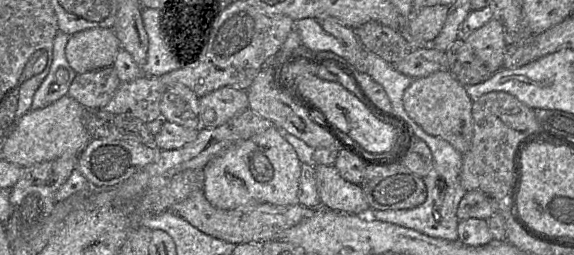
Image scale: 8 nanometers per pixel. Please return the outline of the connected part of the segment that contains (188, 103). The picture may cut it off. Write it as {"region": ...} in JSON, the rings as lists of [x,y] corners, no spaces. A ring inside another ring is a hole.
{"region":[[[176,83],[163,94],[160,102],[161,117],[189,129],[201,128],[199,97],[187,86]]]}

